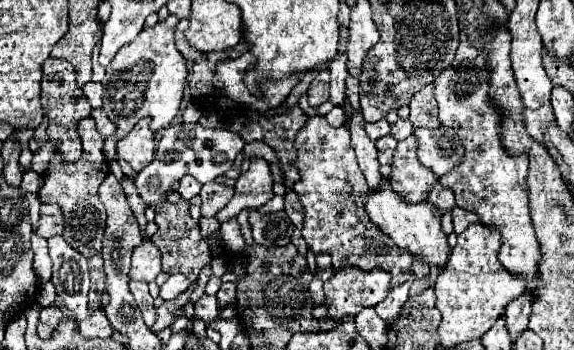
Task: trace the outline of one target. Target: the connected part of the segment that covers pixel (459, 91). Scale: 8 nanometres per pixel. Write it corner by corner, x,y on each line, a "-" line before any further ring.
460,33
460,45
456,51
456,57
452,61
452,65
442,71
442,75
434,81
436,89
436,101
438,101
438,109
440,109
440,123
452,127
458,137
460,143
464,147
464,155
462,161
446,175
442,175
438,179
440,185
446,185
448,189
452,189
454,197
456,197
456,205
466,209
466,211
474,211
488,227
494,227
500,231
502,235
502,247
498,253
498,261
512,273
512,275
522,275
526,279
526,291
532,299
534,299
534,291
538,289
540,281
538,281
538,261
540,261
540,245
534,233
534,225
530,219
530,209
528,209
528,189
524,187
526,175
528,175
528,157
520,155
520,157
510,157
506,155
502,143
500,143
500,121
502,115
492,107
492,101
488,99
488,67
486,67
486,57
480,49
472,47
470,41
466,39
466,33

